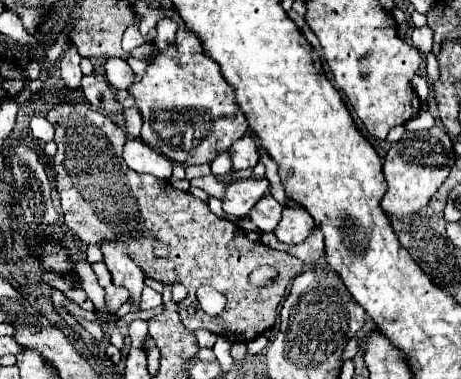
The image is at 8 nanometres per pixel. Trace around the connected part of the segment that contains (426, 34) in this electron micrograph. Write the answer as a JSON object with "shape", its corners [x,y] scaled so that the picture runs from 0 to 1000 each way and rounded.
{"shape":[[[905,71],[905,77],[896,77],[892,103],[896,103],[896,119],[900,119],[918,145],[926,145],[926,140],[935,135],[935,119],[939,119],[939,82],[935,82],[931,71]]]}

